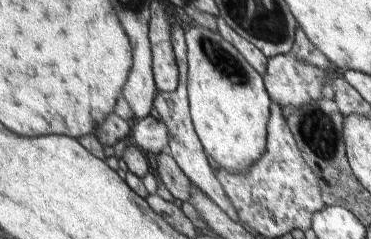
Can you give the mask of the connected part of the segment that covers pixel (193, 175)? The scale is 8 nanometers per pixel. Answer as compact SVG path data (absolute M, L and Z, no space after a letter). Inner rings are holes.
M172 24L171 27L173 27L173 50L176 52L177 64L180 68L180 85L173 92L157 92L156 101L154 102L154 107L156 107L161 119L165 121L169 129L168 153L177 161L181 170L196 188L200 188L215 204L218 204L218 207L225 211L230 216L230 219L239 222L234 203L226 195L216 176L216 171L210 166L207 152L202 147L200 137L193 126L192 112L189 110L189 92L187 91L188 44L184 43L182 29L178 26L172 26Z

